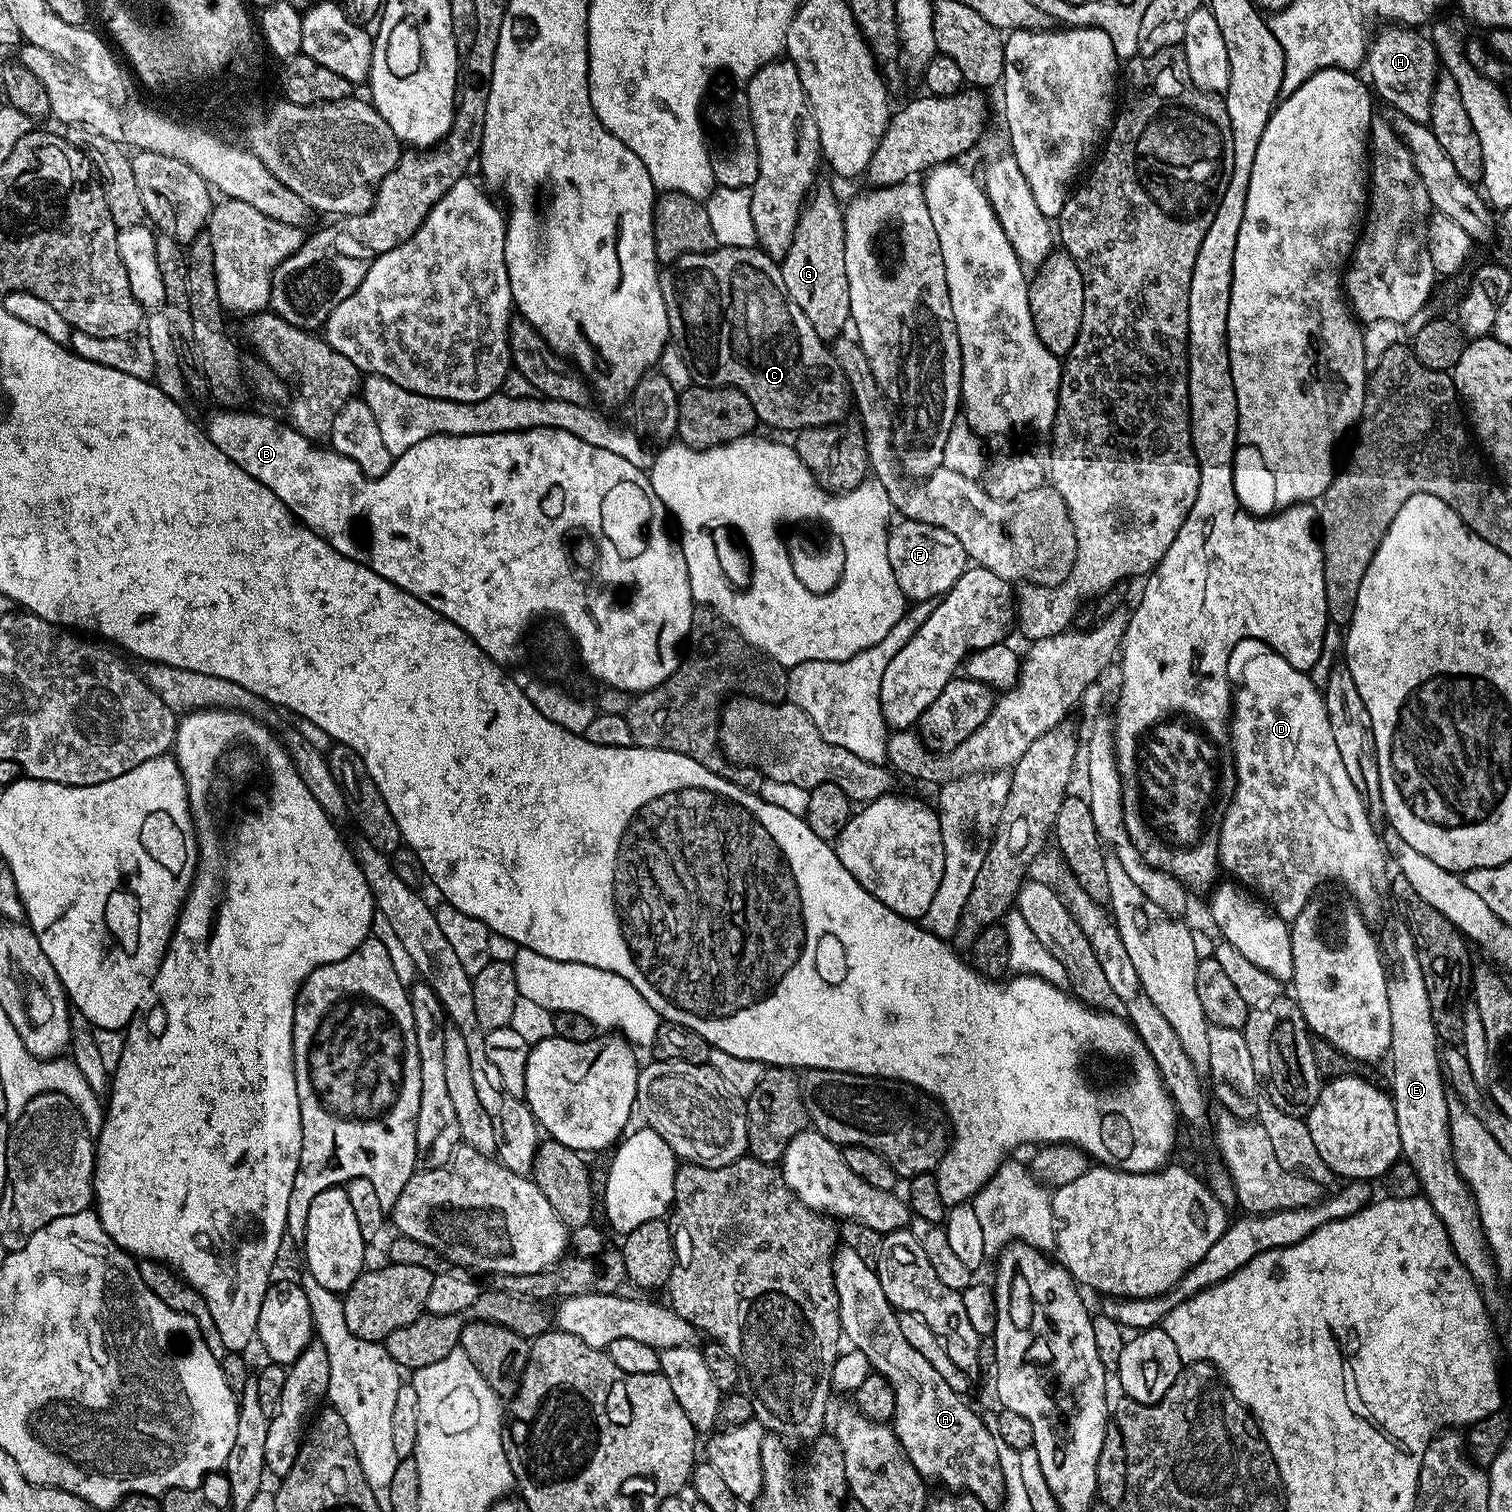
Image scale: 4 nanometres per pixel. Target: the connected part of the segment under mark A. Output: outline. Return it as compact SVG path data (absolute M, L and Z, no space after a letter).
M843 1246L835 1249L831 1261L832 1285L836 1287L841 1333L847 1339L848 1336L852 1339L851 1347L855 1351L866 1354L871 1371L890 1382L894 1390L894 1414L890 1425L905 1457L925 1481L937 1480L948 1487L945 1489L963 1490L986 1505L999 1505L1004 1494L1004 1475L1000 1469L1002 1448L993 1429L989 1425L987 1428L983 1418L964 1401L965 1397L955 1392L950 1382L946 1382L946 1378L942 1378L942 1374L938 1374L938 1370L934 1370L934 1366L930 1366L930 1362L926 1362L926 1358L922 1358L922 1354L918 1354L918 1350L906 1342L902 1335L900 1316L886 1294L882 1294L882 1282L878 1282L875 1267L869 1261L858 1258L854 1250Z

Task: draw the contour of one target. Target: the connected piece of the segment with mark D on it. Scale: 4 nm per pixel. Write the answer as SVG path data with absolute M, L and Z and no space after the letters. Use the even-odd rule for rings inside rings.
M1243 640L1234 646L1234 650L1228 659L1228 679L1234 685L1232 707L1230 709L1230 740L1232 736L1232 752L1236 755L1236 789L1232 792L1232 801L1224 812L1224 821L1218 827L1218 855L1225 873L1235 878L1243 887L1253 891L1263 898L1269 905L1274 906L1274 911L1284 920L1295 920L1296 915L1313 899L1315 890L1319 884L1335 882L1345 888L1343 891L1365 913L1371 914L1380 904L1380 879L1384 876L1384 860L1386 861L1386 849L1381 833L1376 833L1377 825L1368 817L1368 808L1364 805L1364 799L1360 797L1360 791L1350 782L1350 774L1346 774L1346 766L1342 766L1342 754L1338 754L1338 745L1334 743L1334 730L1330 730L1330 718L1326 714L1323 691L1312 681L1313 677L1306 672L1300 672L1286 658L1282 658L1271 651L1267 644L1261 640ZM1290 828L1296 828L1296 838L1300 838L1300 850L1294 850L1294 842L1290 842ZM1332 868L1336 868L1340 874L1332 874Z

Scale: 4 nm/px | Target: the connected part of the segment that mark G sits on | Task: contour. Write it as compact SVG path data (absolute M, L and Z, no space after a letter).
M823 182L813 187L806 205L800 213L800 221L796 223L794 238L790 242L788 252L779 261L782 270L782 282L786 282L786 290L790 298L810 318L810 326L820 339L832 342L841 335L845 327L849 327L852 315L850 314L850 278L846 278L846 238L844 237L844 208L836 201L832 188Z

